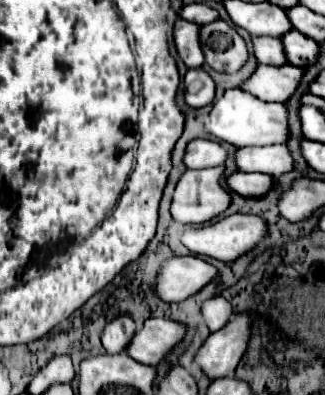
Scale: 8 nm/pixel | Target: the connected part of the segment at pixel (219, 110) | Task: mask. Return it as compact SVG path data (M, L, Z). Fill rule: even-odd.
M229 89L219 101L213 103L207 123L207 133L235 147L247 145L275 145L287 139L287 109L283 103L263 103L241 89Z

